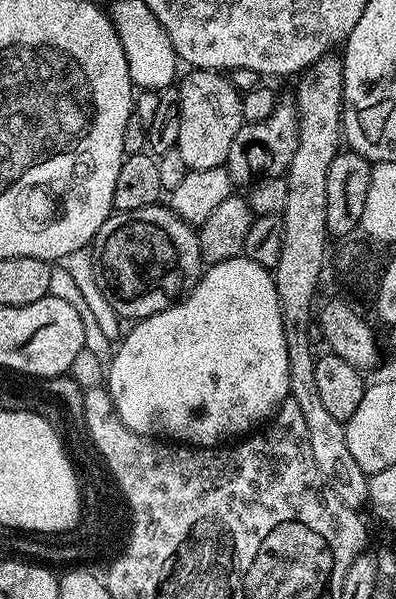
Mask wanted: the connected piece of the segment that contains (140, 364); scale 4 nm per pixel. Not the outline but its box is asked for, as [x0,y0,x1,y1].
[107,255,289,447]

